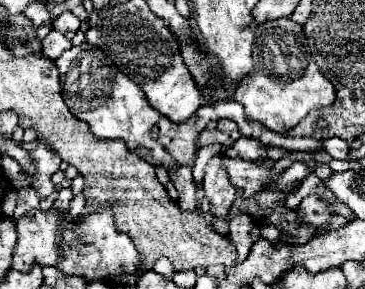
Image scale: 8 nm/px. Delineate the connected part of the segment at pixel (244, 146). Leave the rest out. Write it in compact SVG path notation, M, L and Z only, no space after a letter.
M242 136L232 148L228 148L224 152L226 156L230 158L242 158L242 160L266 160L268 154L266 154L266 148L260 144L260 140L254 140L254 138L246 138Z

